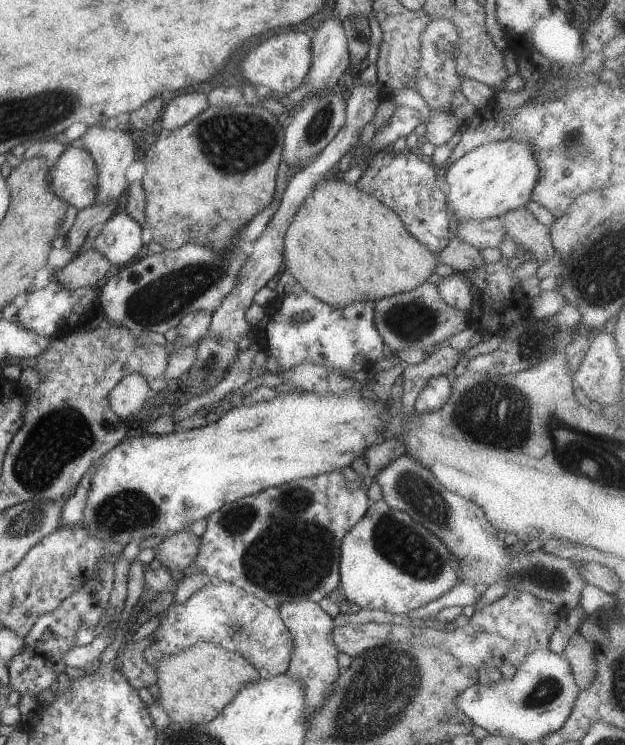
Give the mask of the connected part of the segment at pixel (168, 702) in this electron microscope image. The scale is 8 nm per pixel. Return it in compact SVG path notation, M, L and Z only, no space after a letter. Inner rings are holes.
M208 640L196 642L178 654L166 654L158 658L154 670L157 676L154 691L159 698L156 704L162 706L171 723L177 724L208 724L232 702L232 698L244 686L261 680L256 668L240 654L225 650Z

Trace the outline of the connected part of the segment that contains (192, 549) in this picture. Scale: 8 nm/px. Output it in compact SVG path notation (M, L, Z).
M190 530L172 533L164 537L154 548L155 559L162 562L164 569L189 573L194 569L198 548L200 548L200 537L195 536Z

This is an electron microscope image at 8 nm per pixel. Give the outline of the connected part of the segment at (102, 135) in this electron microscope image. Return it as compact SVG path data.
M94 125L78 139L82 141L82 148L86 149L94 159L97 170L97 202L94 205L103 205L110 201L122 199L127 190L126 170L137 160L134 138L121 129L106 129L102 125Z

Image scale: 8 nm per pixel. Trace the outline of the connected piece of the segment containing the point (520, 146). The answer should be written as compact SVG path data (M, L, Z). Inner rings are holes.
M503 139L489 142L466 152L448 166L446 173L446 201L450 213L457 220L485 220L502 218L508 210L523 208L532 200L538 182L538 160L528 142Z

